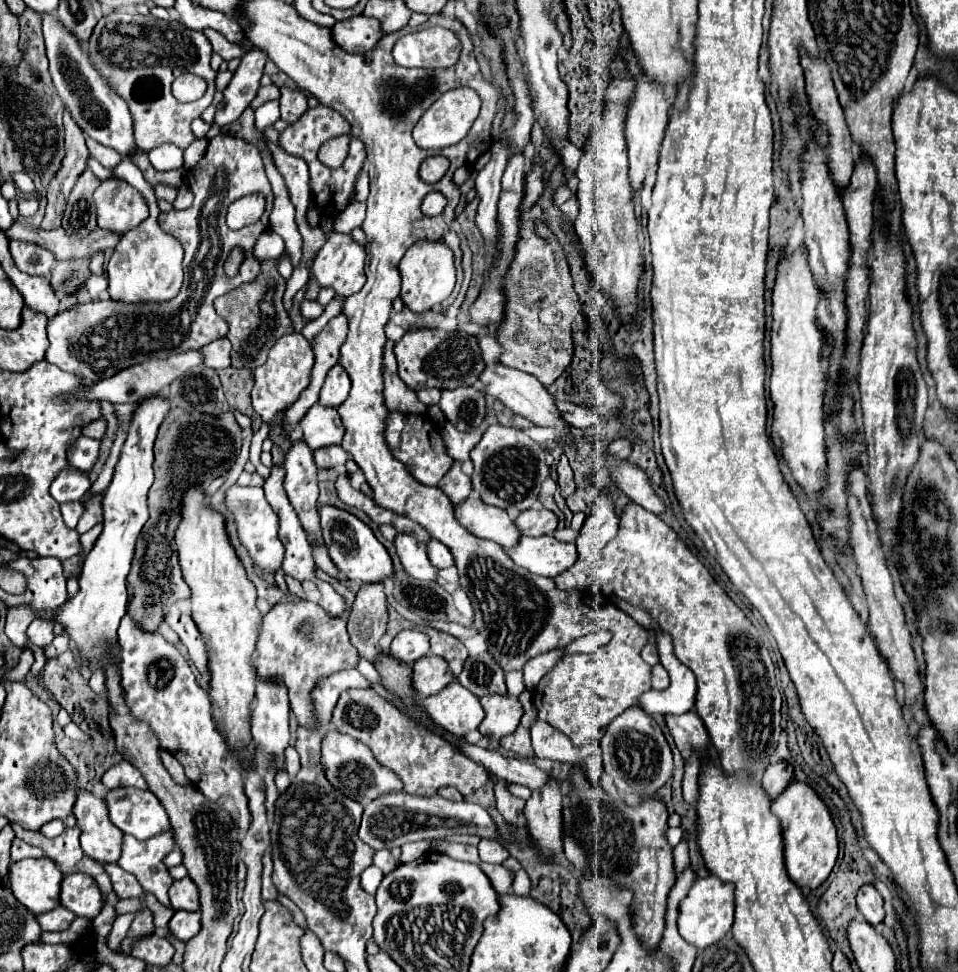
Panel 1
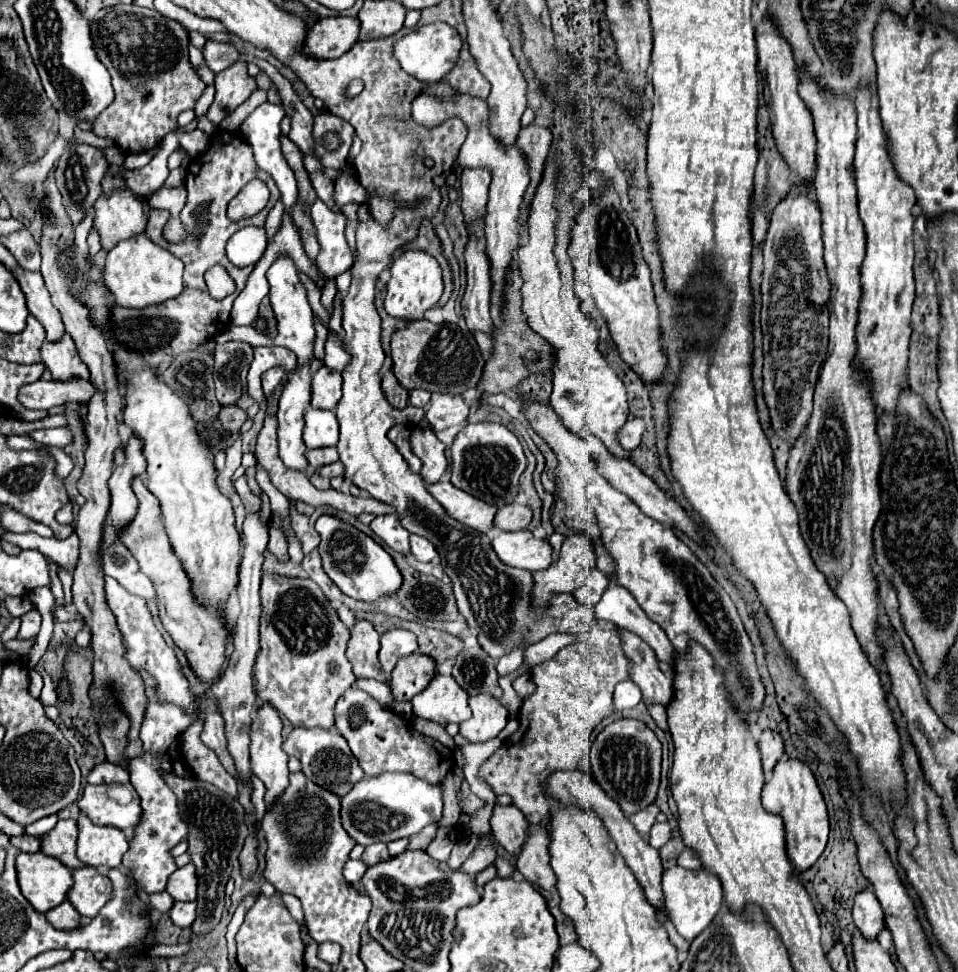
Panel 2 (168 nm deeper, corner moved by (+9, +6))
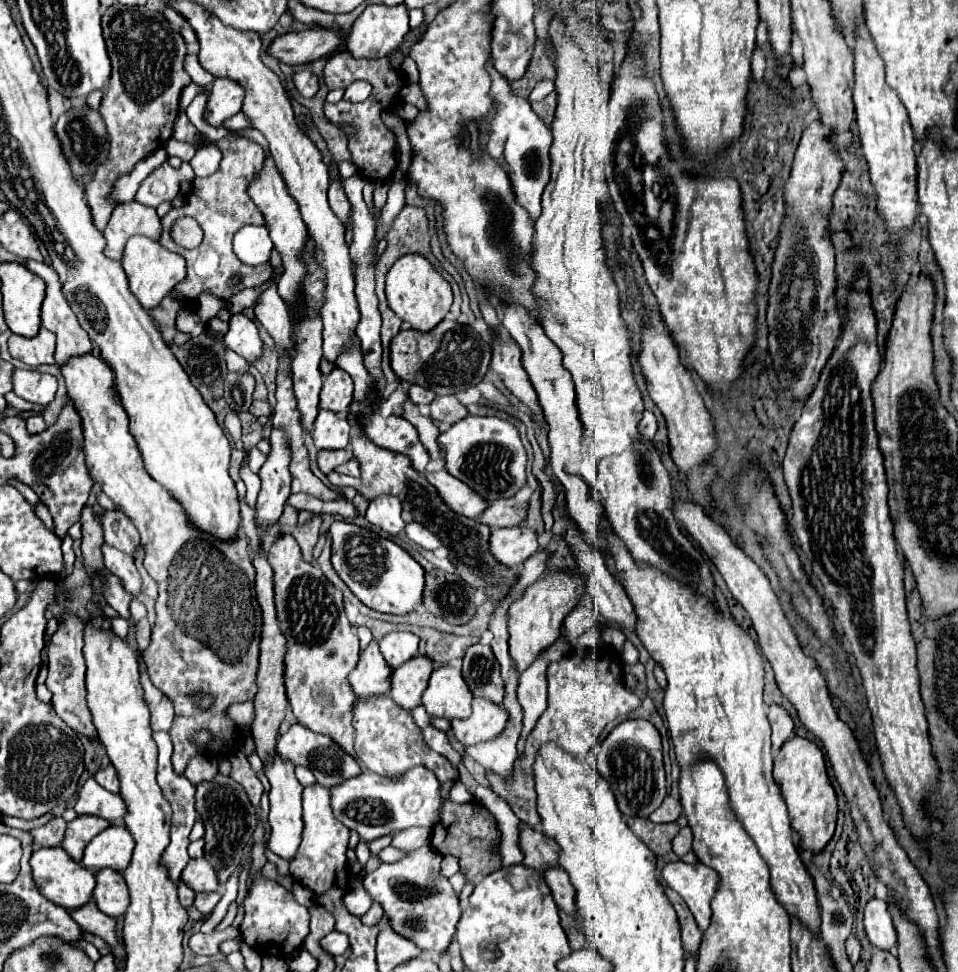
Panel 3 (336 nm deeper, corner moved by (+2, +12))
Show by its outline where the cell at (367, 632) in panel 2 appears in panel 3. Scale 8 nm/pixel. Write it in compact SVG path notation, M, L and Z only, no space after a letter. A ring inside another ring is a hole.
M371 640L369 646L361 650L359 662L355 670L349 674L349 682L357 698L369 698L391 690L391 668L379 652L377 640Z

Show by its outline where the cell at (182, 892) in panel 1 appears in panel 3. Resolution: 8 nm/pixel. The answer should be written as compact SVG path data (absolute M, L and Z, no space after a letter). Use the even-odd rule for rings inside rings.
M205 858L189 860L189 864L185 866L185 870L181 874L181 882L187 884L195 892L213 892L219 888L215 870Z

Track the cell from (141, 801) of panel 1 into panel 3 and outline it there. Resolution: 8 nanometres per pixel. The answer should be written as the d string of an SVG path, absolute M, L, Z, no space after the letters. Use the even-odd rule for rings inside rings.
M89 778L83 784L83 788L79 790L75 812L77 814L99 816L99 818L113 824L115 820L125 818L127 808L125 808L125 802L123 802L121 794L113 794L113 792L105 790L101 784L97 784L95 778Z

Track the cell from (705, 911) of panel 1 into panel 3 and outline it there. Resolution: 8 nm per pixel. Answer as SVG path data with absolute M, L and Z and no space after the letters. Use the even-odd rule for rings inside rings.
M683 860L669 862L661 874L669 888L673 888L687 902L697 926L705 932L711 922L711 900L721 882L719 874L703 862L687 864Z

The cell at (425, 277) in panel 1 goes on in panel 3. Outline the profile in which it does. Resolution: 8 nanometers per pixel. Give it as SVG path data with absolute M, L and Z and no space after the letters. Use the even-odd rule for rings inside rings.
M407 254L391 266L385 282L385 294L389 308L403 322L409 322L411 328L421 332L429 332L431 328L435 328L445 318L453 302L449 282L433 268L433 264L427 258L421 258L421 254Z

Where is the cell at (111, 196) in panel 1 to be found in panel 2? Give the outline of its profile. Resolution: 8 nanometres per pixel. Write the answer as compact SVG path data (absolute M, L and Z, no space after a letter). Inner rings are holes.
M130 190L100 196L94 210L94 228L98 230L102 250L106 252L110 252L118 242L142 234L150 216L148 202Z

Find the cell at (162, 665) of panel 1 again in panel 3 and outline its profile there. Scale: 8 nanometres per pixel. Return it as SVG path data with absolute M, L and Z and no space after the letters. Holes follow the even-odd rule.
M103 544L103 556L105 556L105 566L111 574L117 574L117 578L121 578L121 584L125 586L125 590L129 590L129 594L133 594L133 598L137 598L141 594L141 576L133 564L133 558Z

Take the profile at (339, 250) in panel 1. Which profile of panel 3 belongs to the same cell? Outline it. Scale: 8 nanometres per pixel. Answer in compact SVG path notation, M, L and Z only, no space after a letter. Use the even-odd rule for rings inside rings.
M333 180L329 186L329 204L331 204L331 210L337 214L337 218L341 220L343 228L347 228L351 206L349 206L349 200L347 200L343 188L341 188L341 182L337 182L337 180Z

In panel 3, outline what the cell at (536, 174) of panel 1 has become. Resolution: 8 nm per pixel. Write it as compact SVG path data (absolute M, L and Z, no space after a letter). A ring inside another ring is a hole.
M551 92L545 100L541 100L541 102L535 102L535 104L531 104L531 108L533 108L533 112L547 124L547 126L551 126L551 122L553 122L553 116L555 116L555 106L557 106L557 92Z

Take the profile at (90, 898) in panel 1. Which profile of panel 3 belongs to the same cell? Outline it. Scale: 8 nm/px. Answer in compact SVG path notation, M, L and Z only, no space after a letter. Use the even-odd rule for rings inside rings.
M99 870L95 880L97 884L93 888L93 900L97 908L107 916L121 916L129 906L129 892L123 874L117 874L117 870Z

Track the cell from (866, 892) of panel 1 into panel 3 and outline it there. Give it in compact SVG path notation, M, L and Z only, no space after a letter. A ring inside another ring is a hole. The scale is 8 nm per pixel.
M871 898L863 914L869 942L881 950L889 950L897 942L897 932L893 926L893 918L889 914L889 904L881 898Z

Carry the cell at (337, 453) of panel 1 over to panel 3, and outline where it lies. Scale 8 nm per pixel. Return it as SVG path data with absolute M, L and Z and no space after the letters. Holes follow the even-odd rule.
M319 450L317 464L323 474L329 474L331 470L335 470L335 466L347 462L351 456L353 454L349 450Z

